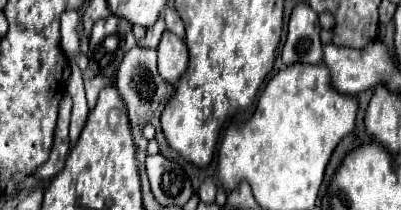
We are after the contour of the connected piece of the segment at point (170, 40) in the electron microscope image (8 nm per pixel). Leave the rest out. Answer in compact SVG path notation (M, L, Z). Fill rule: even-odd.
M163 32L159 54L159 74L167 84L177 84L181 74L187 70L187 46L171 32Z

